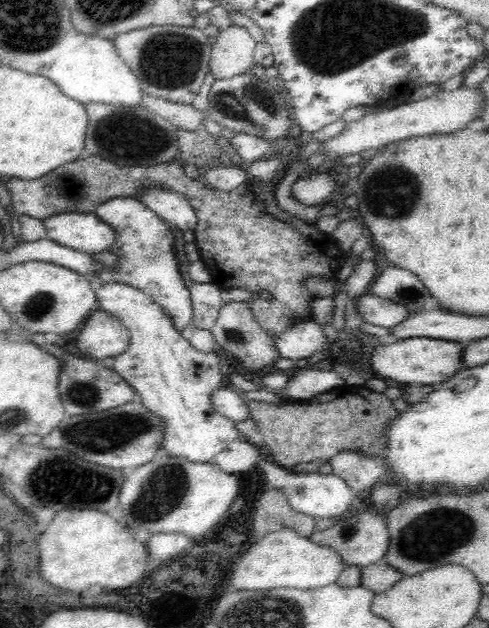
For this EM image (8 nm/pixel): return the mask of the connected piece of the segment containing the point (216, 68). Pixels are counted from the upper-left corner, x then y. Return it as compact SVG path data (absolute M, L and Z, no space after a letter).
M237 26L224 29L211 47L209 72L215 79L229 79L246 73L254 63L255 45L247 28Z

